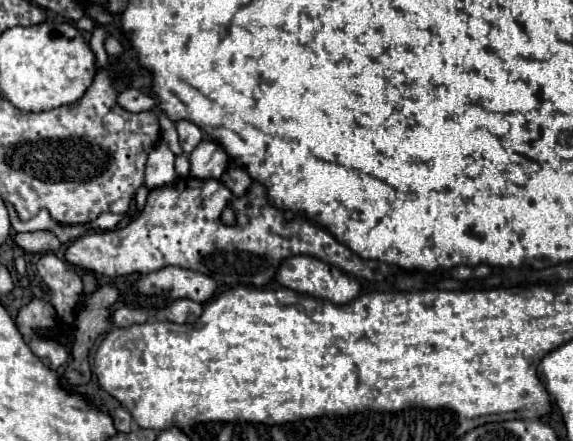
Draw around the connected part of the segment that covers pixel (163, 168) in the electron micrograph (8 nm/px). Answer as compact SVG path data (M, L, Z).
M164 138L158 140L158 144L152 148L152 152L148 154L148 162L146 162L146 188L154 190L154 188L164 188L174 184L176 180L176 172L174 172L174 154L168 148L168 144L164 142Z

